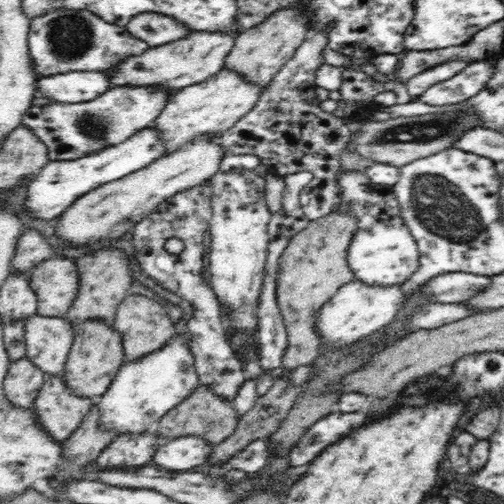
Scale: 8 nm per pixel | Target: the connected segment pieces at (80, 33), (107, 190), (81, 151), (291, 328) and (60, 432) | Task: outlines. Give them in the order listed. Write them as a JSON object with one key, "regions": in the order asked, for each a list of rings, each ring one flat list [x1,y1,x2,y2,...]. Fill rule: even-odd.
{"regions":[[[52,9,30,19,27,40,29,56,34,59,33,68,42,77,84,70,104,71,151,48,145,40,134,37,126,27,110,24,86,9]],[[196,136,192,142,183,144,182,148,170,154,166,153,148,166,77,198,57,217,56,236,72,248,92,246,100,240,124,238,137,222,148,216,148,212,151,213,164,199,210,181,218,172,224,156,226,152,223,152,216,136]],[[111,86,102,96,88,102,32,105,22,116,22,125,31,128,48,147,50,161,79,159,90,152,116,146,139,130,150,127,172,94,174,92,159,86],[84,122,90,124,90,128,97,128,100,136,85,133]],[[335,205,326,216,309,221,306,228,288,241,284,252,279,256,276,300,288,331,288,347,280,366,285,370,310,365,322,352,321,338,315,332,317,312,341,286,355,280,347,263,347,248,357,231,356,221,347,212,338,212]],[[62,375,47,376,33,407,38,425,57,443,66,441,86,419,94,400,76,396,65,385]]]}

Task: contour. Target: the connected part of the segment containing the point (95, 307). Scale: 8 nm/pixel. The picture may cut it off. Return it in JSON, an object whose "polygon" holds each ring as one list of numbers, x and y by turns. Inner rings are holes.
{"polygon":[[101,248,74,260,79,276,78,294,64,316,73,329,86,320,112,322,118,305,130,294,134,282,129,258,120,249]]}

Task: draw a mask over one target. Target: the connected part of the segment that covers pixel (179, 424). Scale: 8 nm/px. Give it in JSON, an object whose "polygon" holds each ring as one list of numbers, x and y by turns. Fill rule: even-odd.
{"polygon":[[200,385,181,404,170,410,153,431,162,442,182,436,198,436,208,444,216,446,234,434,238,422,240,422,240,417,234,409,233,402,220,399,210,387]]}

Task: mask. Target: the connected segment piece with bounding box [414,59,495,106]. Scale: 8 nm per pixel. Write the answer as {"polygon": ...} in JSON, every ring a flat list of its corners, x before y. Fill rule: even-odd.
{"polygon":[[490,59,468,63,461,73,434,84,414,99,434,106,461,103,476,96,478,91,489,84,494,67,495,62]]}

